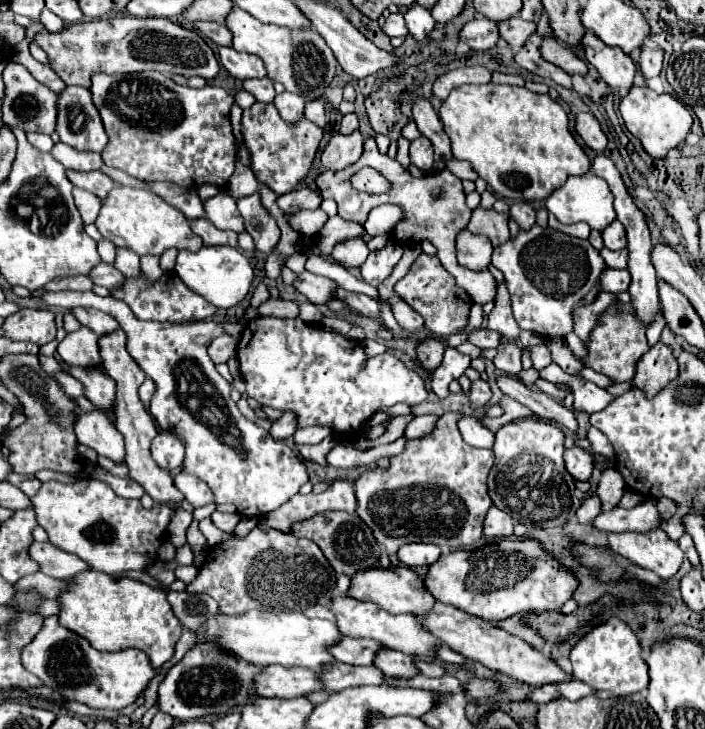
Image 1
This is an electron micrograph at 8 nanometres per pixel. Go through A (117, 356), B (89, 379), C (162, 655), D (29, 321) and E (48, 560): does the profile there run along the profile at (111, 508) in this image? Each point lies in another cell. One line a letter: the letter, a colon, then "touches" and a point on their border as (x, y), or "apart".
A: touches (164, 503)
B: apart
C: touches (101, 571)
D: apart
E: touches (71, 553)

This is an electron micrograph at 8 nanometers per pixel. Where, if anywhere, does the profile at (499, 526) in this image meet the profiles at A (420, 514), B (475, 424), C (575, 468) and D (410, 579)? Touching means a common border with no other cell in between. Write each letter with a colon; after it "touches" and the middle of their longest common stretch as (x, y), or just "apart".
A: touches (483, 521)
B: apart
C: apart
D: apart

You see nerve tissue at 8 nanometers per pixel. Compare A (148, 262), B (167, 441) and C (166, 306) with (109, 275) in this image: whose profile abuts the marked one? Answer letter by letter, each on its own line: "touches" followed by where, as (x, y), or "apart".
A: apart
B: apart
C: touches (120, 287)

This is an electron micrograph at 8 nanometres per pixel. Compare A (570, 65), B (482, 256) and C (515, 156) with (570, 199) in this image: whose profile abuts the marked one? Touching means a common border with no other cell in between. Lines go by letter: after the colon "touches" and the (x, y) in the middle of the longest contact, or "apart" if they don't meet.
A: apart
B: apart
C: touches (564, 183)

